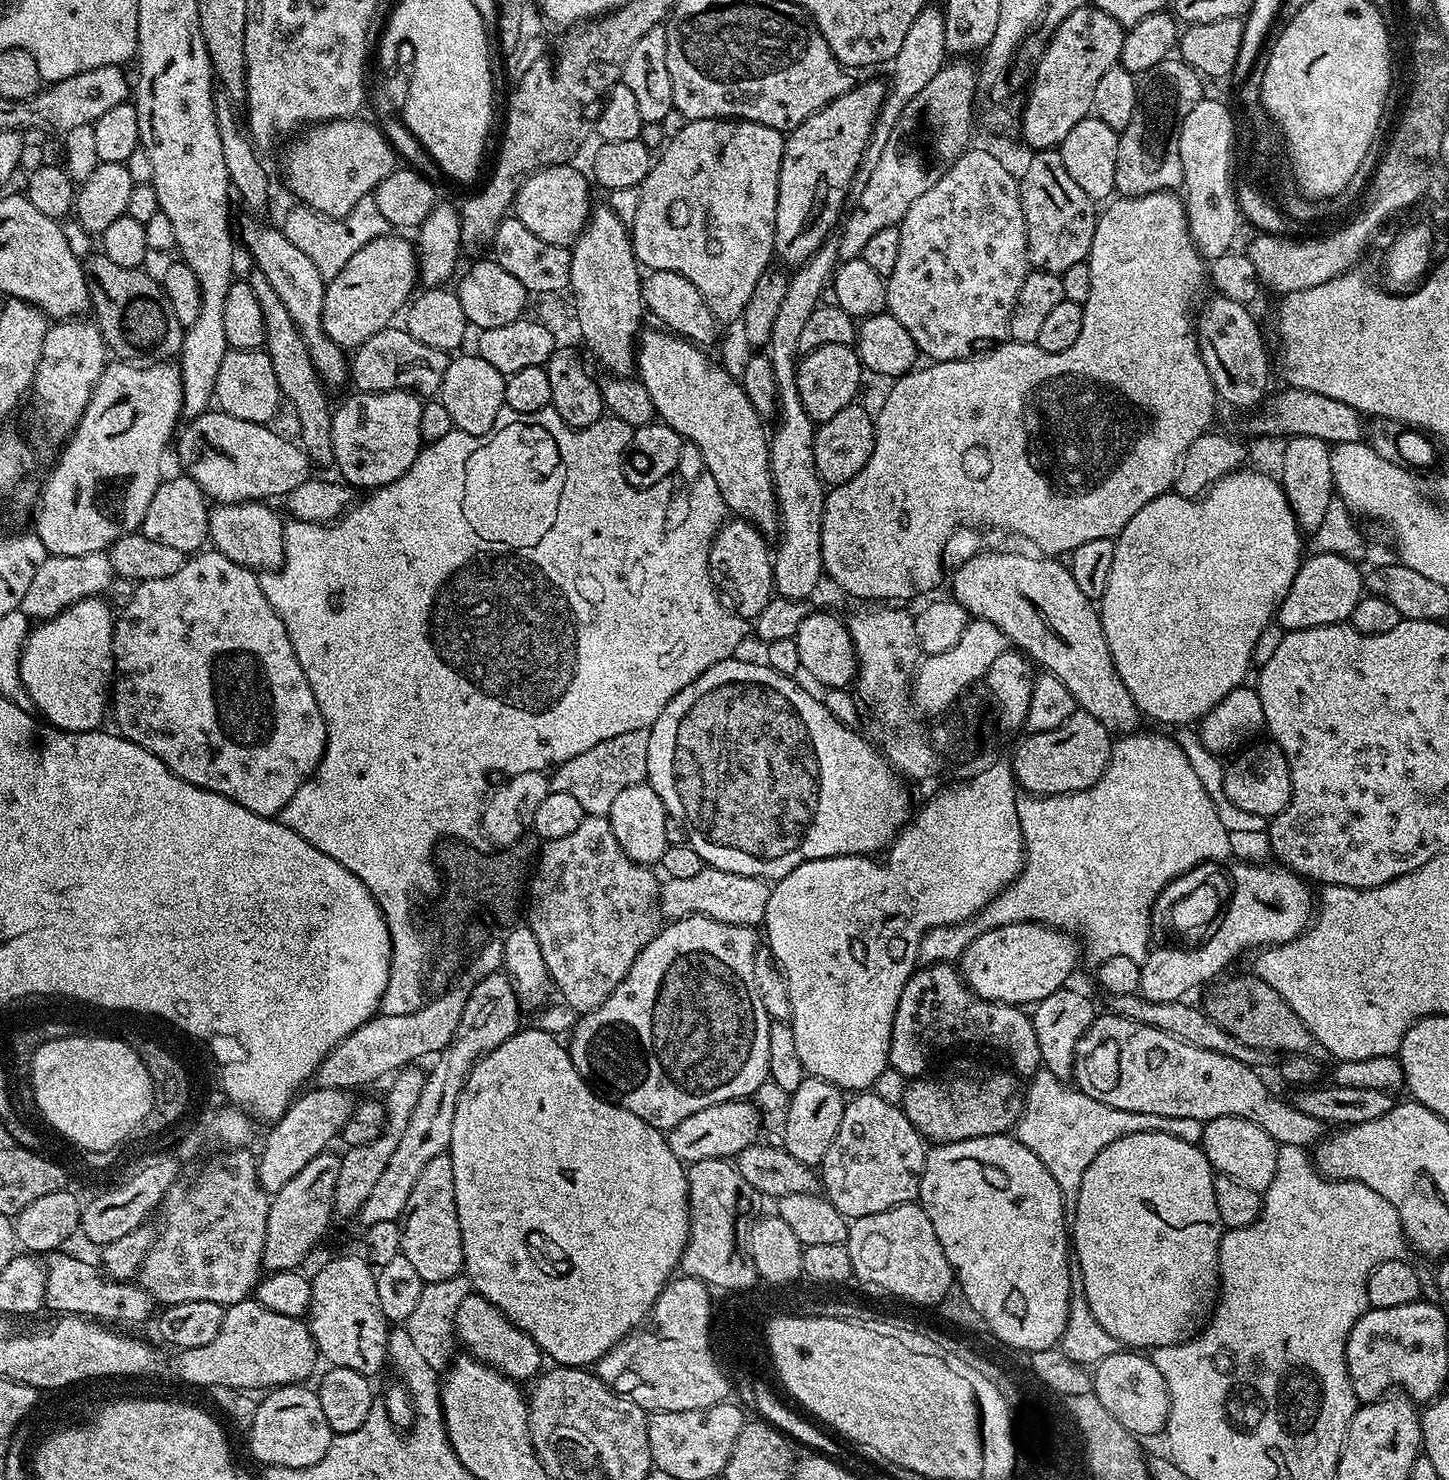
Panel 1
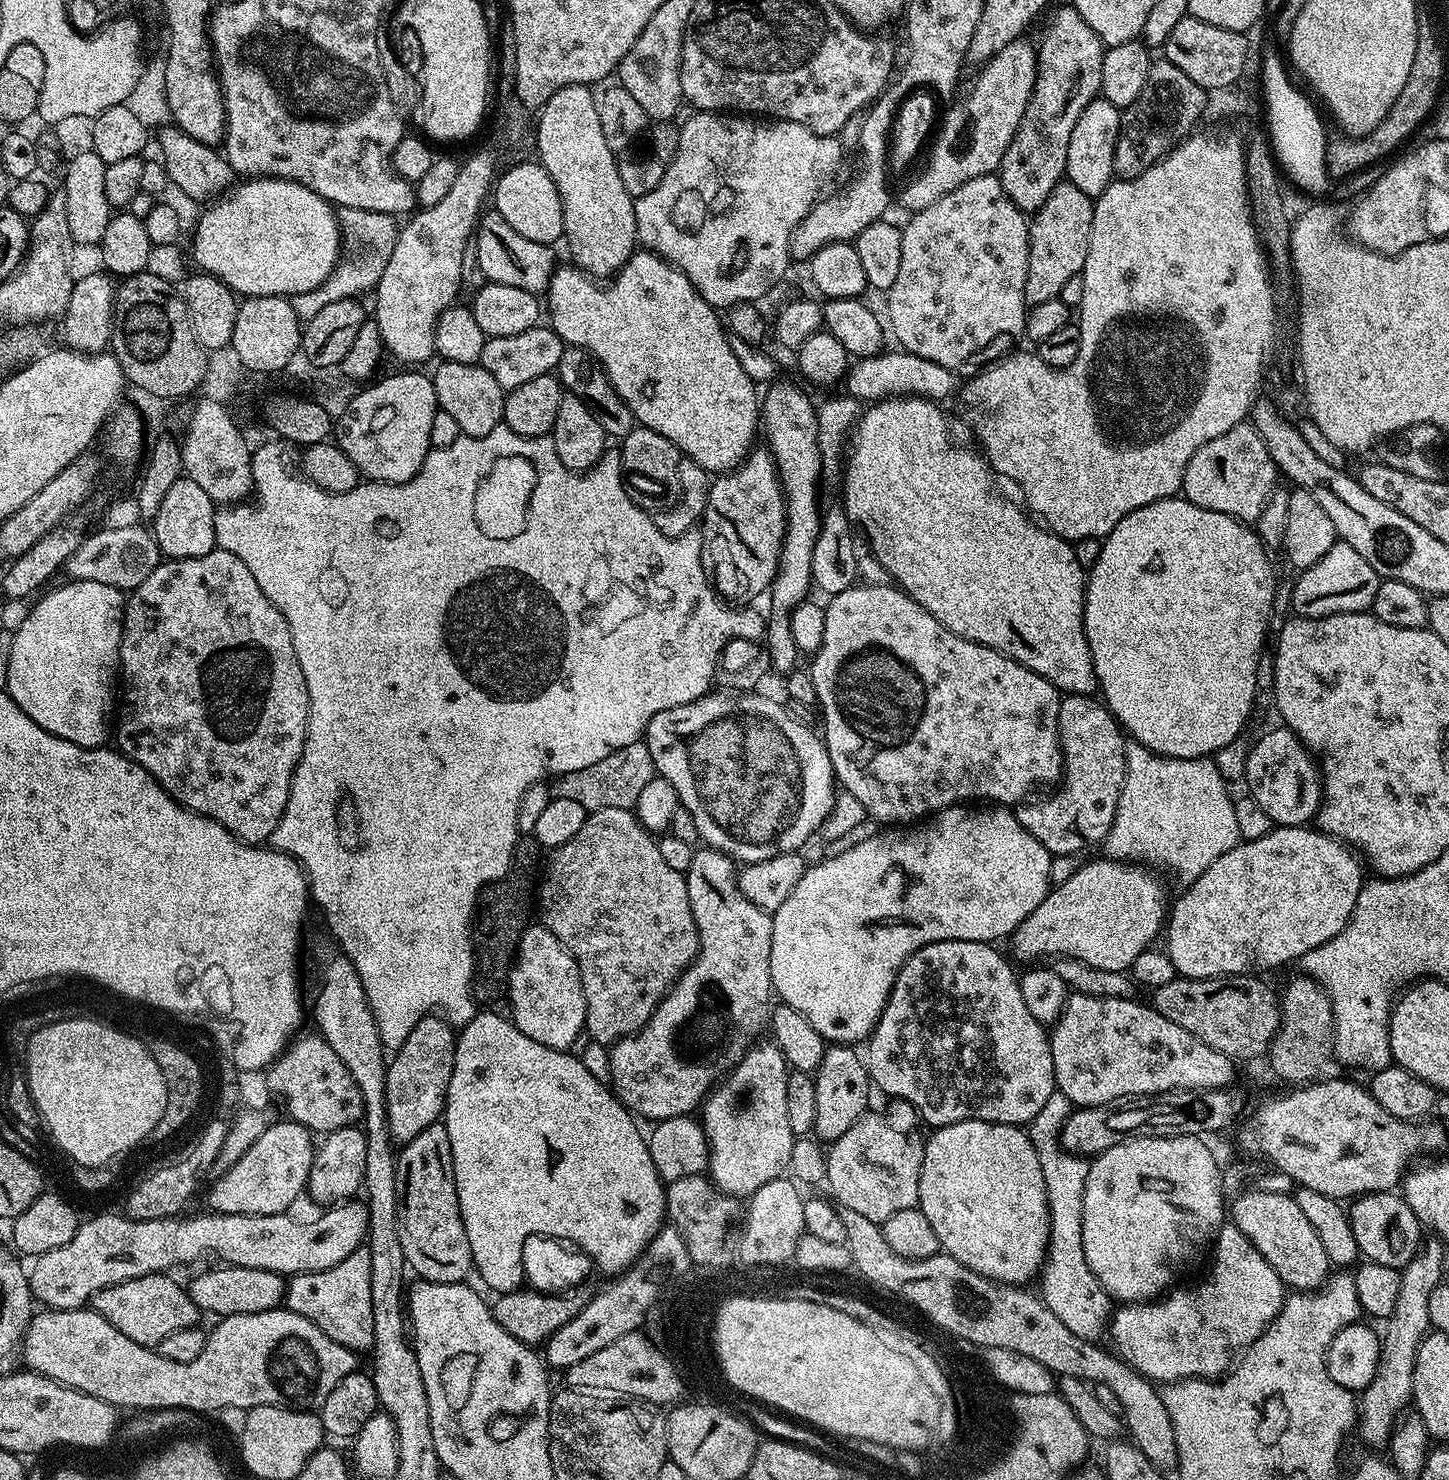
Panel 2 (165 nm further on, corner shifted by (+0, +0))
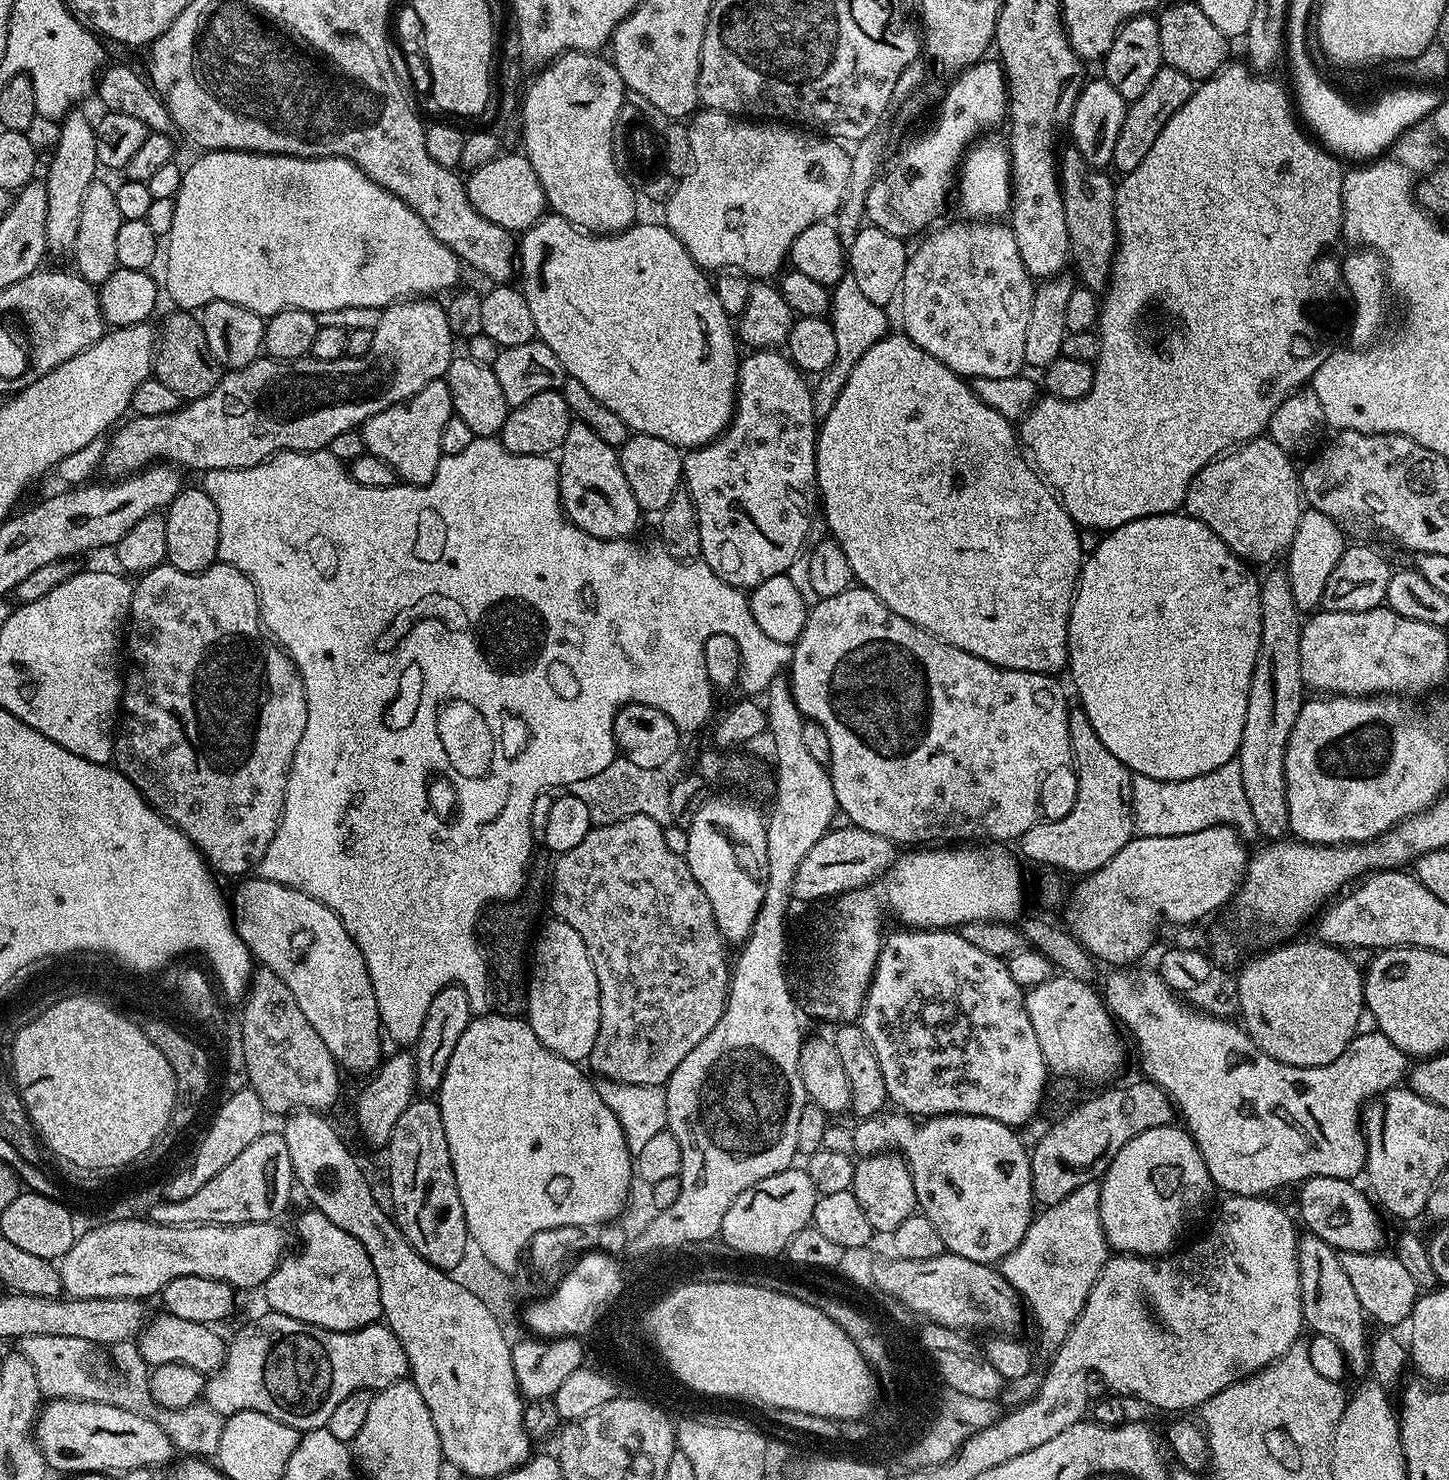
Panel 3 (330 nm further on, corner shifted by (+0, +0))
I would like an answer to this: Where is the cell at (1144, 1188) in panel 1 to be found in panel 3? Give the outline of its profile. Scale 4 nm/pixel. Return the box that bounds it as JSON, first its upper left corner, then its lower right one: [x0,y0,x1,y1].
[1099,1124,1214,1258]

